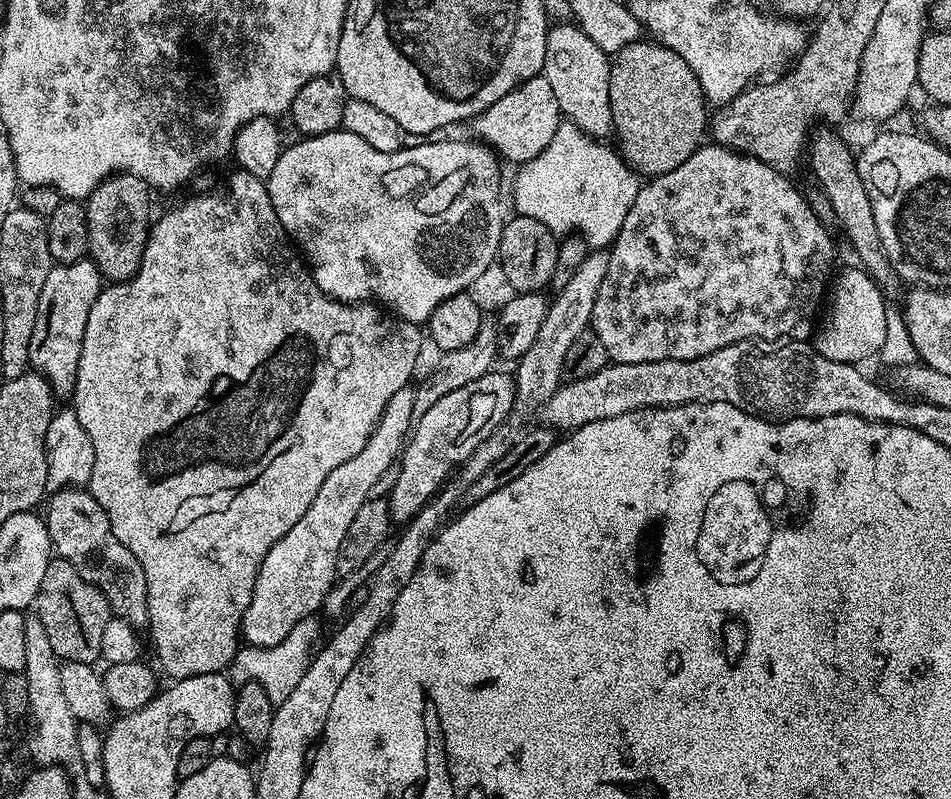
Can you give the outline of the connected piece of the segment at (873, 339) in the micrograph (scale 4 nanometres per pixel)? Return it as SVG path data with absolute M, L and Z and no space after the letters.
M853 266L838 276L831 285L826 311L815 329L814 346L818 354L822 354L822 358L830 358L830 362L859 365L860 360L868 360L871 356L873 359L879 353L886 339L886 310L889 305L880 287L863 268Z

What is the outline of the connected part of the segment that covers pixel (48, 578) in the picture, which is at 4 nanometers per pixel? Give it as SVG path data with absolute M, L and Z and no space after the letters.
M53 558L46 566L46 575L42 578L42 586L38 586L38 594L34 605L34 615L46 626L46 638L50 638L50 646L54 646L54 654L61 662L78 662L95 665L100 660L102 650L102 634L106 631L106 622L113 619L112 607L106 602L102 590L98 590L68 560Z

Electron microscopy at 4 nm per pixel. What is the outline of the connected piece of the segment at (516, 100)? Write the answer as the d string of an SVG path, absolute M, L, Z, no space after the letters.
M541 74L522 82L517 88L510 90L510 94L502 94L498 102L491 104L480 115L472 117L470 127L473 132L471 135L477 141L489 145L497 157L505 161L508 159L513 166L519 166L546 150L561 122L559 111L554 110L550 82L546 82Z

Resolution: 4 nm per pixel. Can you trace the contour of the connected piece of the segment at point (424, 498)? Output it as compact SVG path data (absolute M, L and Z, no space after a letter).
M493 370L474 378L474 382L466 382L466 386L446 394L446 398L438 398L430 410L419 413L400 454L398 482L394 482L386 497L393 525L407 525L482 441L511 417L516 407L515 379L509 373L507 376Z

